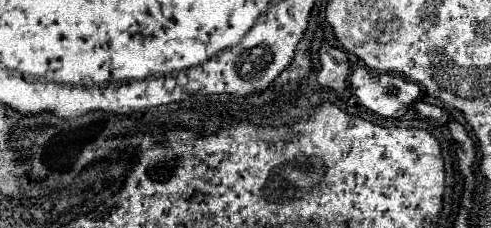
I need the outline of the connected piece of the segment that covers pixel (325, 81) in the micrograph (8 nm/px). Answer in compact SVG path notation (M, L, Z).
M321 40L317 56L319 56L319 74L317 74L319 84L335 92L343 92L347 78L351 74L351 62L347 60L347 56L339 48L333 48L327 40Z

